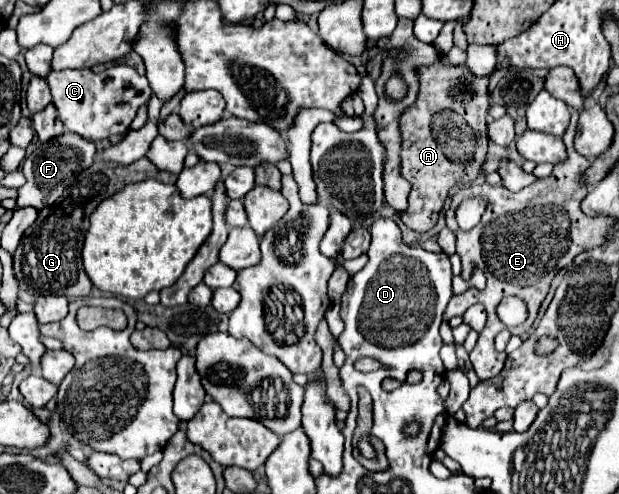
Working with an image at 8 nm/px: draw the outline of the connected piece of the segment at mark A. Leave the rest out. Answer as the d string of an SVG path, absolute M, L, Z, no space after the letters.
M443 60L435 62L435 64L429 64L429 66L421 66L417 68L417 78L419 78L419 94L417 94L417 100L403 110L403 114L399 116L399 130L401 130L401 176L411 184L411 192L409 192L409 208L401 214L401 220L405 222L407 228L415 230L415 232L427 232L429 228L433 228L437 224L437 218L443 210L443 204L445 204L445 198L449 194L449 190L453 186L465 186L473 180L477 180L479 172L481 172L481 164L485 164L487 160L487 122L485 122L485 116L487 116L487 108L489 108L489 78L491 74L487 76L475 76L465 64L461 66L453 66L453 64L445 64Z

